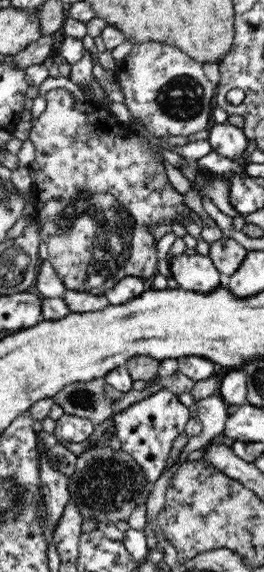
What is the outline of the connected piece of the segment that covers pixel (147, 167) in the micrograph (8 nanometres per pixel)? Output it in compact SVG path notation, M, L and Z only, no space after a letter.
M49 90L45 97L47 100L45 110L31 121L32 127L29 139L36 147L36 158L30 162L28 167L32 181L30 200L34 205L35 221L41 225L43 240L46 242L47 259L56 269L56 274L58 274L66 289L96 295L100 293L104 294L107 290L114 288L114 285L126 276L136 276L141 279L152 276L158 268L156 241L152 237L152 234L148 233L146 226L148 224L176 223L179 219L183 218L183 215L190 215L194 219L194 223L200 223L198 214L193 214L184 203L184 195L178 193L170 185L164 164L160 164L160 160L164 160L164 157L160 153L156 153L156 151L150 151L150 148L153 148L153 150L162 150L163 148L152 145L149 141L134 133L131 128L118 123L110 110L101 108L99 105L92 107L86 102L76 104L74 96L68 90Z

